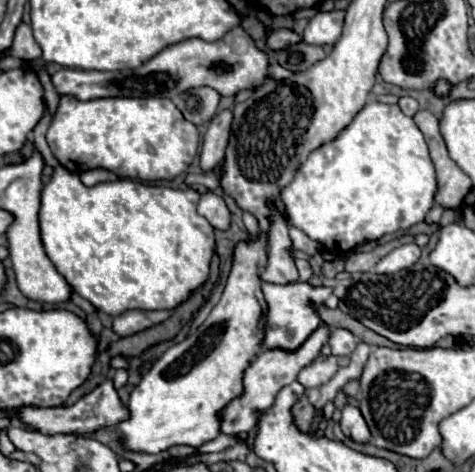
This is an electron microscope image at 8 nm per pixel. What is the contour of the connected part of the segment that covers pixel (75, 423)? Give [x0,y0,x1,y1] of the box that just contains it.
[16,379,130,435]

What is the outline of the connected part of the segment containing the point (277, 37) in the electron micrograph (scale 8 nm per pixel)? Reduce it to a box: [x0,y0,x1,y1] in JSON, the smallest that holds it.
[268,29,302,49]

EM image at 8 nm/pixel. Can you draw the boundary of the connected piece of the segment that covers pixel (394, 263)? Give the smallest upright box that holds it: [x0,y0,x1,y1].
[376,243,420,273]

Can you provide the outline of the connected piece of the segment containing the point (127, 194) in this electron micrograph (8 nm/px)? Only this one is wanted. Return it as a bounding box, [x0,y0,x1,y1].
[40,167,216,317]

